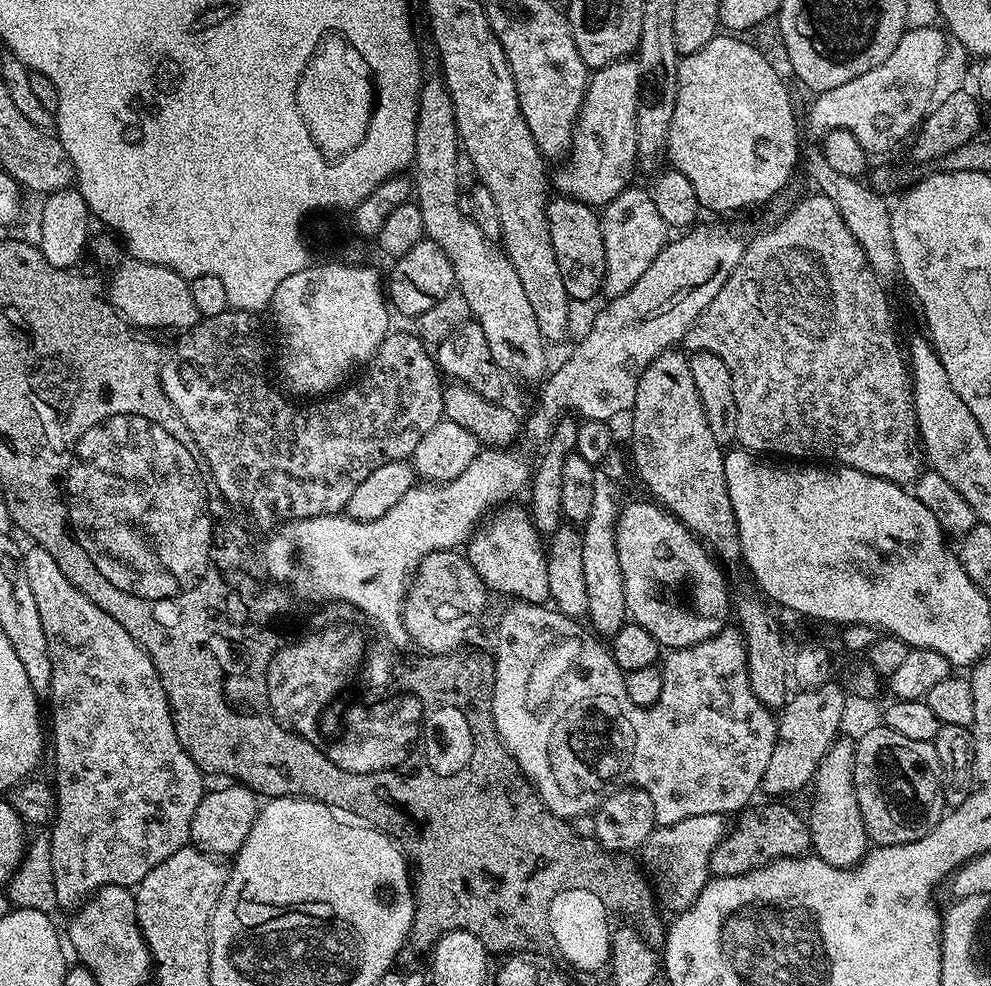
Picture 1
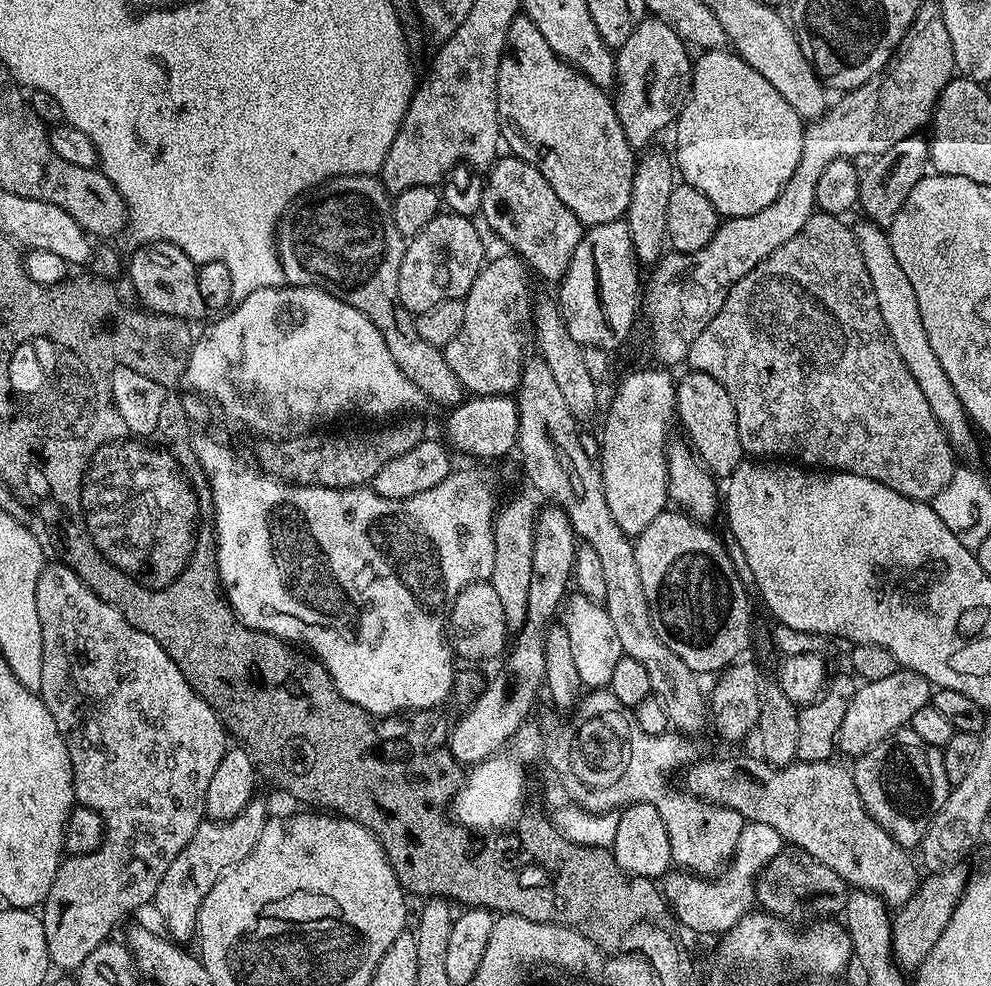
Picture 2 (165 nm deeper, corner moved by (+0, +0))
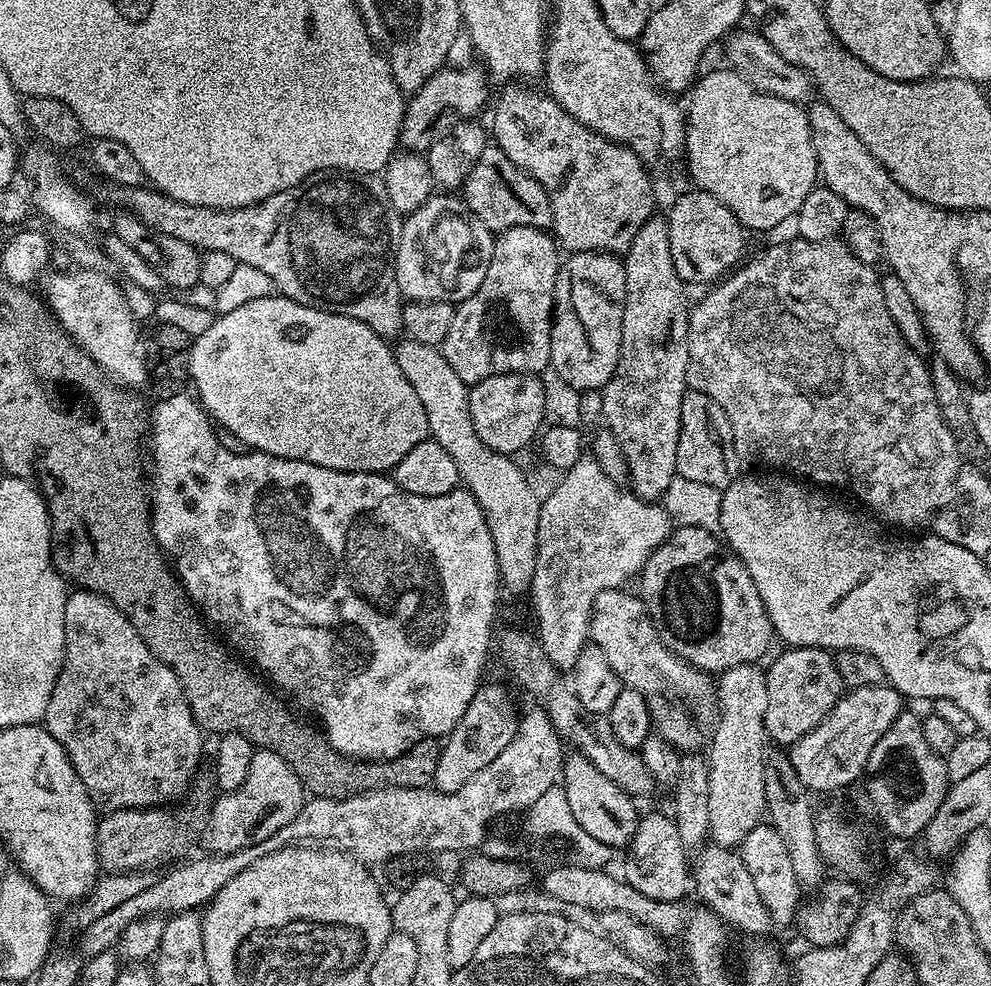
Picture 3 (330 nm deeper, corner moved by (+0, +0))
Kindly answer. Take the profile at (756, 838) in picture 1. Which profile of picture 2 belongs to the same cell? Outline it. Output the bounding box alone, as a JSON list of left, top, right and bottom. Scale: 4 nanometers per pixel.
[754,846,846,926]

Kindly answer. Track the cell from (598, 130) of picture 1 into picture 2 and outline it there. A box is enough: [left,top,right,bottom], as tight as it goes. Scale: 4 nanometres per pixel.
[614,15,694,150]

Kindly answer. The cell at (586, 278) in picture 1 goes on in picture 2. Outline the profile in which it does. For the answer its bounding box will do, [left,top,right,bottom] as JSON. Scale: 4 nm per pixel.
[479,155,584,281]

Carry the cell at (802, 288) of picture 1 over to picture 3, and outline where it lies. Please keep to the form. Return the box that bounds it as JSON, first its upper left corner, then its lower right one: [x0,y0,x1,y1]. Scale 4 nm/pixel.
[687,238,962,528]

